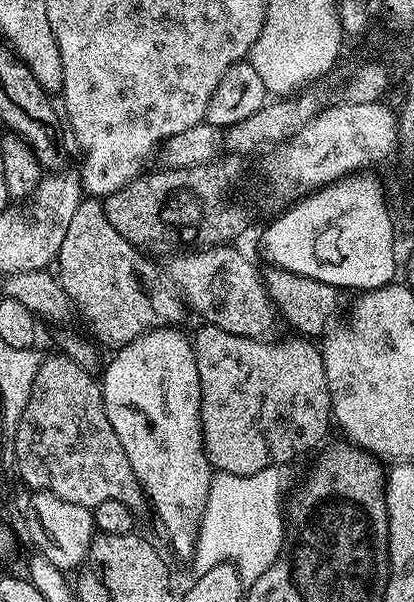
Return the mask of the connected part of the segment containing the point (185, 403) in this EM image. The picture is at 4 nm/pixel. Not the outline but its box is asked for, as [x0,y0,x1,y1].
[99,326,215,562]

